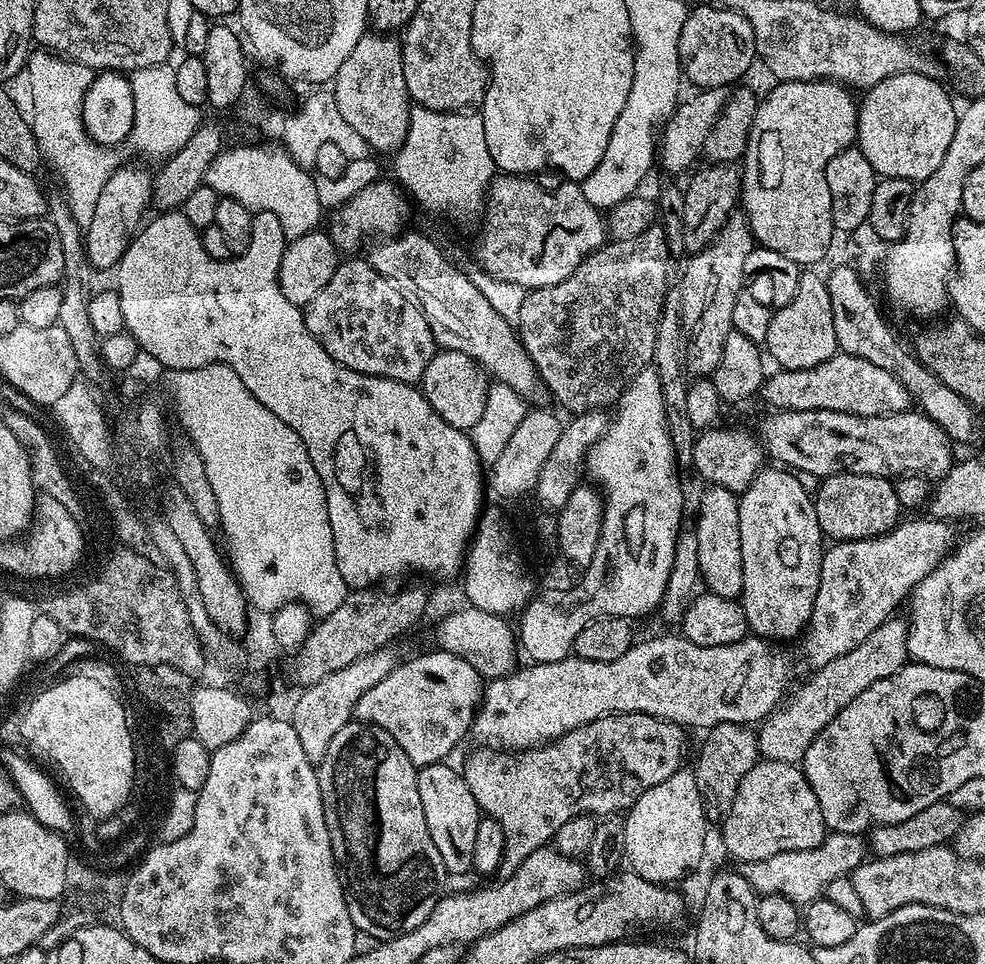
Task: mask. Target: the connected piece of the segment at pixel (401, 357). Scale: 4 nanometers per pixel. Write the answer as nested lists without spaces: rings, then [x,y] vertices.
[[[348,258],[340,263],[336,267],[334,278],[330,278],[330,282],[326,282],[326,286],[322,286],[322,290],[318,290],[318,294],[314,294],[314,298],[310,298],[310,302],[303,305],[302,311],[306,322],[306,330],[310,330],[310,334],[314,334],[314,338],[322,346],[322,350],[326,350],[326,354],[330,354],[330,358],[334,358],[342,366],[367,376],[385,376],[403,384],[419,385],[426,374],[426,366],[430,366],[430,362],[438,351],[436,335],[432,333],[432,323],[425,318],[424,311],[420,309],[420,305],[416,303],[415,299],[405,289],[399,288],[394,282],[390,282],[390,278],[378,274],[378,270],[374,270],[372,265],[364,258]]]

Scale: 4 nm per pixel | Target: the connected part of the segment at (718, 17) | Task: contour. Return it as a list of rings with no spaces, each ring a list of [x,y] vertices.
[[[708,4],[702,5],[701,8],[695,9],[695,7],[693,7],[691,11],[689,11],[688,17],[685,18],[685,25],[682,26],[681,37],[678,38],[678,54],[680,55],[680,67],[682,69],[683,75],[686,77],[687,83],[689,80],[690,83],[697,84],[695,86],[697,89],[701,90],[707,88],[723,88],[725,86],[732,86],[735,85],[737,82],[740,82],[735,82],[735,80],[742,79],[743,76],[747,74],[748,67],[751,66],[752,60],[755,61],[757,59],[754,30],[751,29],[750,22],[748,22],[743,14],[740,12],[731,12],[729,8],[722,8],[719,6],[713,6],[713,8],[711,8],[711,6]]]

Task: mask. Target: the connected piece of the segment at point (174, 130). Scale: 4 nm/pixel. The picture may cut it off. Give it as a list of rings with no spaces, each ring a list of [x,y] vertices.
[[[159,64],[153,68],[139,68],[137,72],[131,73],[136,113],[132,123],[132,132],[126,141],[127,147],[132,147],[136,152],[145,152],[148,156],[167,158],[182,150],[186,142],[189,142],[191,136],[200,128],[201,109],[178,95],[175,77],[175,67],[168,64]]]

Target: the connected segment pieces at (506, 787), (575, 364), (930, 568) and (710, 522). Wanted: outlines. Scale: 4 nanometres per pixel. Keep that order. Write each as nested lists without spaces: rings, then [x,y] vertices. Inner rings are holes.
[[[618,712],[578,726],[539,748],[512,751],[477,747],[477,752],[462,767],[462,775],[481,813],[494,818],[504,831],[504,857],[500,863],[499,879],[510,878],[510,874],[517,872],[522,862],[530,858],[530,854],[551,845],[557,830],[570,822],[570,818],[624,814],[651,787],[666,782],[685,763],[684,735],[685,729],[669,720],[654,718],[650,714]]]
[[[653,226],[638,234],[637,237],[627,238],[625,241],[612,240],[605,243],[603,248],[596,252],[591,252],[566,278],[566,282],[558,282],[558,286],[553,288],[534,288],[525,295],[522,304],[522,310],[518,317],[517,335],[520,337],[520,343],[526,349],[529,358],[534,362],[535,368],[539,372],[543,387],[554,396],[555,400],[566,410],[568,414],[580,415],[586,412],[601,411],[607,409],[606,406],[615,405],[627,385],[643,369],[649,367],[654,361],[656,338],[660,316],[663,313],[664,299],[668,296],[670,285],[668,285],[668,264],[670,257],[667,248],[667,238],[660,226]]]
[[[925,518],[926,520],[908,520],[891,528],[886,534],[866,538],[865,540],[838,540],[824,548],[824,557],[820,567],[818,594],[814,598],[814,610],[808,619],[808,626],[802,633],[804,640],[804,656],[808,659],[809,669],[815,670],[826,666],[826,662],[834,662],[834,658],[842,658],[842,654],[850,654],[878,626],[893,619],[896,607],[907,601],[912,592],[928,574],[934,571],[944,557],[953,551],[958,535],[947,520]]]
[[[705,487],[704,497],[700,500],[700,517],[696,520],[694,531],[698,538],[698,566],[700,579],[706,585],[707,591],[714,596],[721,596],[727,600],[736,600],[742,590],[742,550],[738,538],[738,506],[740,505],[737,493],[717,488]]]

